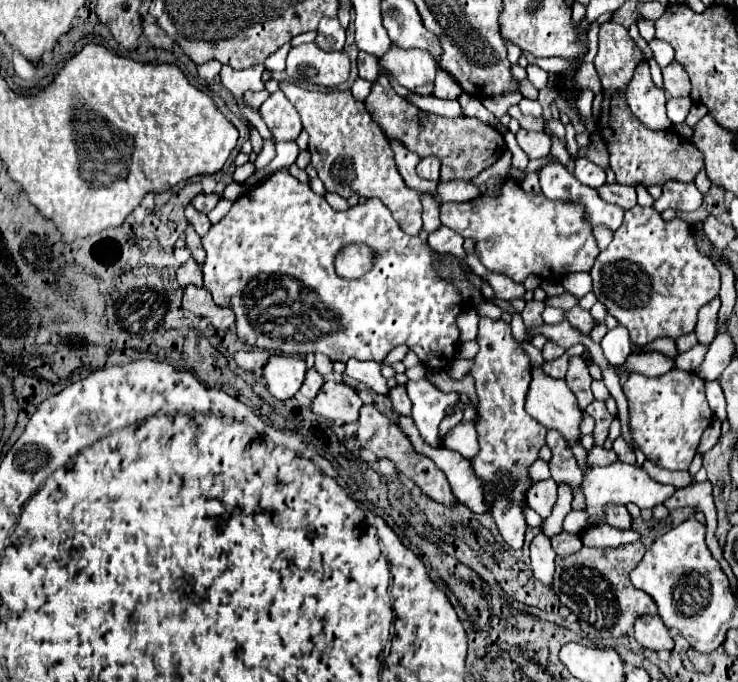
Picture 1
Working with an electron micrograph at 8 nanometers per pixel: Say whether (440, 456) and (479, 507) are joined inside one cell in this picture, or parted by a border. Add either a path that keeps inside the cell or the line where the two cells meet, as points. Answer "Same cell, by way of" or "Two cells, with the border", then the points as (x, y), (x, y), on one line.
Same cell, by way of (459, 482)

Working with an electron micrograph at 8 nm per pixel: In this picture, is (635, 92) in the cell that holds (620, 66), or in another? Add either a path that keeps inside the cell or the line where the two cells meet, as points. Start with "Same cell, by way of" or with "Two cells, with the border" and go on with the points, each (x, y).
Two cells, with the border (645, 59), (636, 66), (632, 79), (623, 91), (623, 97), (633, 117), (639, 123), (642, 123), (643, 127), (649, 128), (649, 130)

